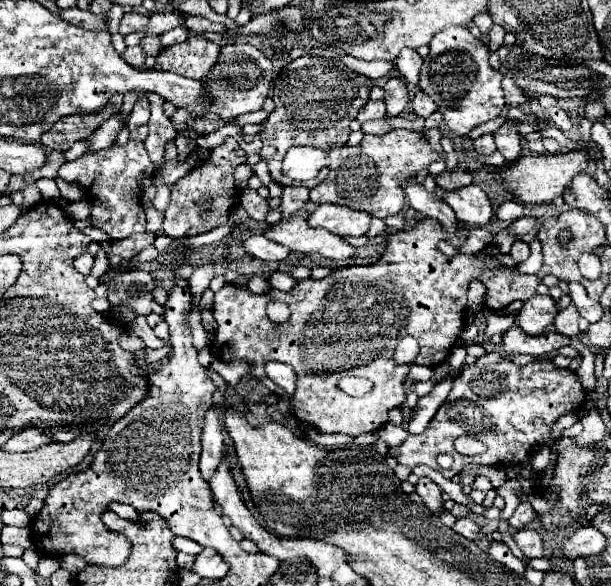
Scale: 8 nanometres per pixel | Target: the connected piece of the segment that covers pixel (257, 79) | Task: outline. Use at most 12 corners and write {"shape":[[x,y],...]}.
{"shape":[[248,43],[222,47],[204,81],[204,119],[260,111],[272,61]]}

